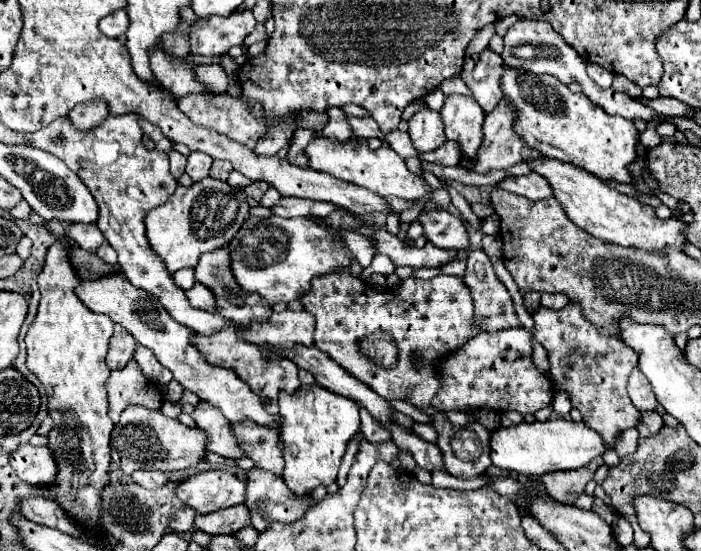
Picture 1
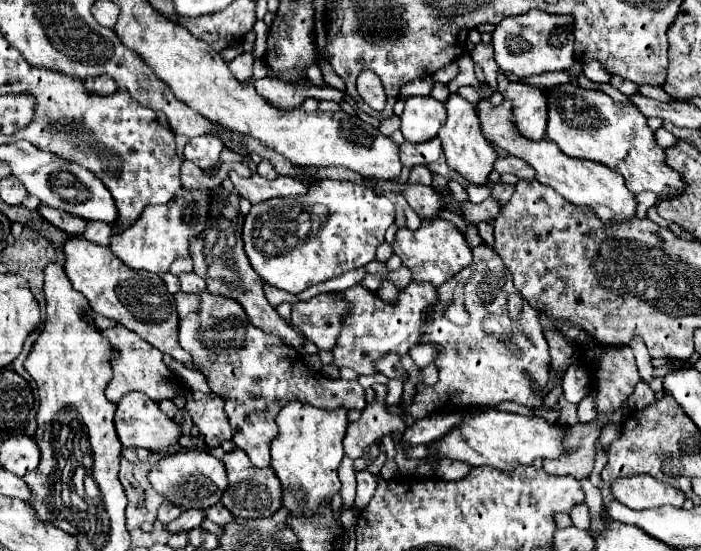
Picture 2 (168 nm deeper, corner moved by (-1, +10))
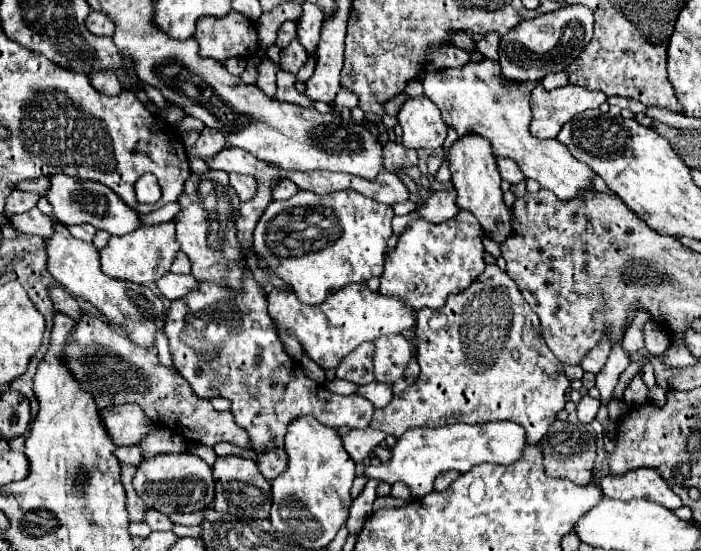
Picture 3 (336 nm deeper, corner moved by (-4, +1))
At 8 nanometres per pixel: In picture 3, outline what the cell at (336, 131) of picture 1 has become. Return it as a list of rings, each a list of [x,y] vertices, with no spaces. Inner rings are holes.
[[[304,1],[302,3],[302,17],[298,19],[298,41],[306,47],[306,51],[314,57],[316,45],[320,41],[320,27],[322,27],[322,7]]]

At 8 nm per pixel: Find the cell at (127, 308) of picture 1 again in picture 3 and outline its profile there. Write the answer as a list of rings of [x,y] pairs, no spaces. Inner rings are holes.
[[[56,223],[56,233],[46,239],[48,243],[48,271],[54,275],[54,279],[68,289],[74,297],[80,297],[94,305],[114,327],[120,327],[126,337],[138,345],[138,347],[154,347],[156,333],[164,329],[166,325],[166,307],[162,301],[162,295],[152,285],[136,285],[132,281],[112,279],[102,273],[100,269],[100,251],[86,241],[80,241],[70,235],[70,231]]]

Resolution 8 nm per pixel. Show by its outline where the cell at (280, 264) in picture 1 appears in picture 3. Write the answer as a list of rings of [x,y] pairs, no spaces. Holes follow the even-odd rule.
[[[352,189],[328,195],[298,191],[298,195],[266,207],[254,229],[254,253],[292,287],[302,303],[318,305],[328,293],[382,275],[392,217],[390,205],[376,203]]]

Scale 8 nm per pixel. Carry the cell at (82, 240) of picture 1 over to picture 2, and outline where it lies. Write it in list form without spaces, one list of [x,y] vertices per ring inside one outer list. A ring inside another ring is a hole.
[[[41,206],[39,214],[41,214],[43,220],[47,220],[55,228],[67,232],[69,236],[83,234],[83,230],[85,230],[85,220],[81,220],[81,218],[77,218],[73,214],[67,214],[67,212],[61,212],[61,210],[53,210],[53,208],[47,208],[47,206]]]

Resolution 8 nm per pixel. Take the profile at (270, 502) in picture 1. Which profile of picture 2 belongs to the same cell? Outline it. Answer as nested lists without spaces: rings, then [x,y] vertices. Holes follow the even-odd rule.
[[[235,448],[233,452],[227,452],[223,458],[227,478],[229,478],[229,490],[225,490],[221,504],[235,516],[235,518],[267,518],[275,514],[281,508],[281,484],[271,468],[255,468],[249,466],[249,456]]]

